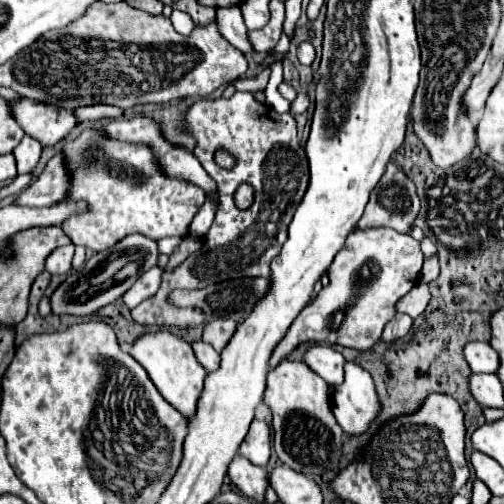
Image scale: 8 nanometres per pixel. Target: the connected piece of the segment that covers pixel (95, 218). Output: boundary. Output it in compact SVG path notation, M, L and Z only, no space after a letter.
M83 129L77 139L63 145L61 155L71 179L71 189L63 201L87 203L85 213L71 215L61 223L61 229L75 245L93 249L95 253L111 249L133 233L149 239L179 237L187 231L193 215L205 201L199 185L181 177L169 177L149 145L111 139L103 129Z

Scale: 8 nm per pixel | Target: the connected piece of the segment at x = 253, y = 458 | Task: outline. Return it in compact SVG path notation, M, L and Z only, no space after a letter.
M253 421L247 437L239 447L239 455L247 457L253 465L265 467L271 455L271 429L265 421Z

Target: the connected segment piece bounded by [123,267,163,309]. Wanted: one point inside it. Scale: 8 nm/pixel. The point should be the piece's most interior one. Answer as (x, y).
(148, 283)

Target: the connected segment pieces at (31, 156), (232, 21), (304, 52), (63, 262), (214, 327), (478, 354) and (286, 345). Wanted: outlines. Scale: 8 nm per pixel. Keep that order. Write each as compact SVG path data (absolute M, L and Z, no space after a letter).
M23 137L23 141L13 149L13 155L17 159L19 173L31 173L41 157L41 143L33 141L31 137Z
M239 5L217 9L217 23L219 23L221 33L225 35L225 39L231 45L235 45L241 53L255 55L255 49L251 49L251 43L249 43L249 37L247 37L247 27L243 23Z
M301 41L297 47L297 57L301 61L301 65L311 65L315 59L315 49L311 45L311 41Z
M67 245L67 247L55 249L55 251L49 255L49 261L45 263L45 269L47 269L51 275L67 275L69 269L71 269L73 251L75 251L75 245Z
M229 317L221 319L221 321L211 321L209 325L205 325L203 341L209 343L209 345L213 345L213 349L217 353L221 353L227 347L227 343L233 337L235 331L237 331L237 321L229 319Z
M471 341L465 345L465 359L473 373L497 373L499 357L489 343Z
M377 227L377 229L365 229L365 231L355 229L347 237L343 249L335 255L335 259L329 267L329 285L323 287L315 295L315 299L307 307L301 309L301 313L291 323L285 337L273 349L271 359L269 359L269 367L275 369L301 343L309 343L309 341L311 343L327 341L331 345L343 345L343 347L351 347L351 349L359 349L359 351L373 347L373 343L383 333L385 321L389 321L389 317L393 317L393 313L395 313L395 301L401 299L405 293L409 293L411 287L419 281L421 265L423 265L423 253L421 253L419 241L415 241L411 235L399 233L399 231L389 229L389 227Z

